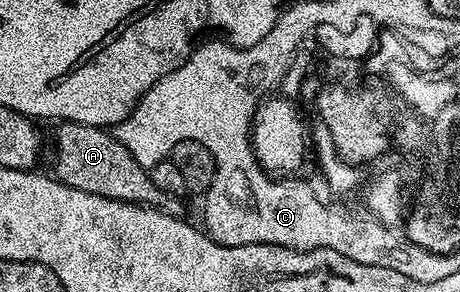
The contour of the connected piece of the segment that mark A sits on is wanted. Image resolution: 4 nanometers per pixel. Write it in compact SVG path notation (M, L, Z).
M66 121L55 126L56 146L52 149L51 176L78 191L109 197L115 201L130 201L137 205L163 209L172 217L183 214L183 200L169 197L154 187L149 170L129 158L126 147L107 128L98 125L79 125Z

